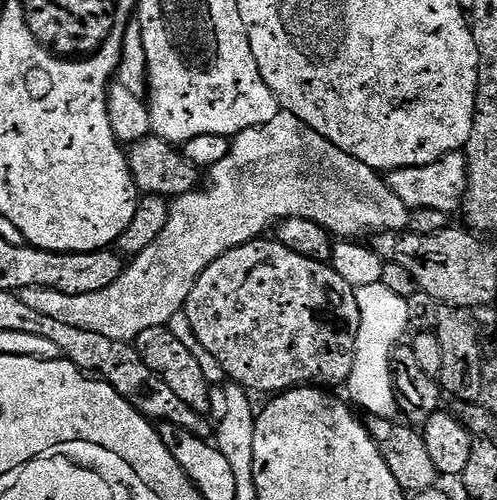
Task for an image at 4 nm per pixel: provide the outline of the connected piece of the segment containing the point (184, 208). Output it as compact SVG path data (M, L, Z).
M279 110L272 121L244 129L233 136L228 157L216 166L209 168L210 191L195 189L187 195L179 195L170 203L168 225L160 232L160 237L144 249L144 253L133 256L125 266L122 276L108 289L100 293L69 295L47 287L29 287L17 292L20 301L35 311L60 321L63 325L72 325L75 329L89 329L91 333L101 333L103 337L112 337L112 341L134 343L144 333L144 329L165 327L171 317L185 308L188 297L204 269L212 265L224 253L236 249L252 239L265 236L266 231L288 217L304 217L316 221L331 236L354 241L359 237L373 237L381 231L403 232L410 225L410 208L392 193L385 178L373 171L364 161L356 161L340 145L332 145L328 137L320 137L312 125L304 125L300 117Z

